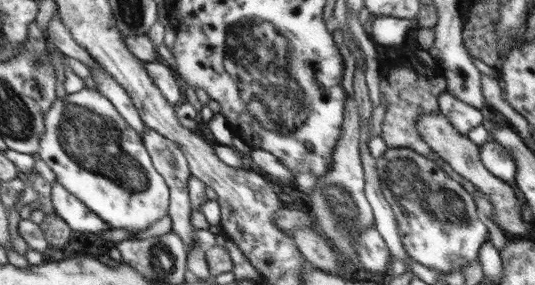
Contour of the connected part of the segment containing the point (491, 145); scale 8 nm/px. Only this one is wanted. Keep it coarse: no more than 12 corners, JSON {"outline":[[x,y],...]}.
{"outline":[[499,142],[479,147],[482,164],[503,181],[515,180],[515,159]]}

